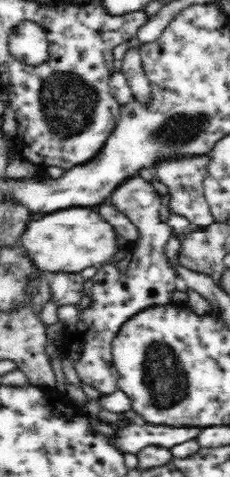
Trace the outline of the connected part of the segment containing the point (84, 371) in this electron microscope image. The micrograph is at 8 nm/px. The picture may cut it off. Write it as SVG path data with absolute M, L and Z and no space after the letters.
M140 175L128 176L109 196L110 202L120 209L137 229L137 243L129 247L124 263L103 262L91 278L93 284L83 311L72 328L65 327L62 353L70 357L81 382L89 384L101 395L109 395L118 388L111 346L120 328L141 310L159 304L168 304L176 290L178 275L164 255L164 248L174 234L167 223L159 218L161 193Z

